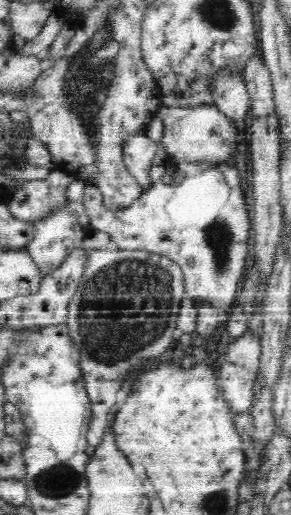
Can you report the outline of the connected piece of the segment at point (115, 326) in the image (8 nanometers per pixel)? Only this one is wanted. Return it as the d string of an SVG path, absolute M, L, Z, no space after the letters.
M114 247L92 250L89 253L85 277L78 293L72 298L66 324L72 344L80 352L80 371L92 405L93 418L87 435L90 447L99 448L103 439L108 436L110 427L106 417L108 411L112 411L118 403L116 393L123 384L124 373L134 365L140 365L154 355L160 355L172 343L174 331L178 329L177 319L184 297L185 283L181 267L166 255L144 250L118 250Z

